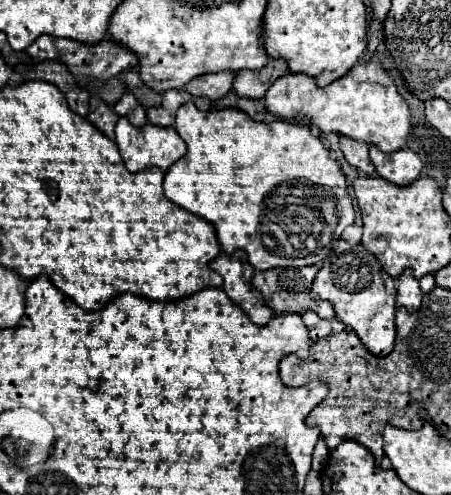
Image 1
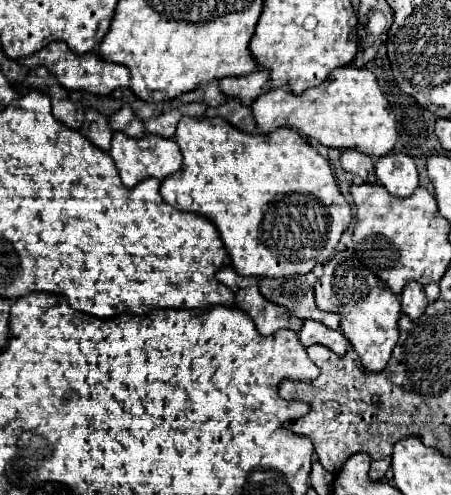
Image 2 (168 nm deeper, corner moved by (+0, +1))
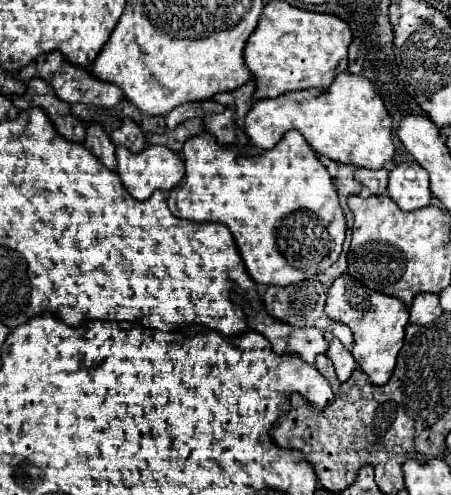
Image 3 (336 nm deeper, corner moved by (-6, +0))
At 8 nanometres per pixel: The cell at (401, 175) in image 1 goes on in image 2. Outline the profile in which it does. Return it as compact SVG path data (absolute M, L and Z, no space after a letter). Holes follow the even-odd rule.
M389 153L375 163L377 179L395 197L409 197L419 187L417 167L411 157L403 153Z

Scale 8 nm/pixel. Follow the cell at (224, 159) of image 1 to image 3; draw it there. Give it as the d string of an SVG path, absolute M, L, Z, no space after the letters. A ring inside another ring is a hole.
M203 132L185 142L183 154L187 172L181 184L167 196L169 210L185 220L225 224L231 230L245 268L255 282L267 286L289 286L313 278L337 262L345 240L347 220L333 178L299 132L287 132L271 150L256 146L221 146L213 134Z

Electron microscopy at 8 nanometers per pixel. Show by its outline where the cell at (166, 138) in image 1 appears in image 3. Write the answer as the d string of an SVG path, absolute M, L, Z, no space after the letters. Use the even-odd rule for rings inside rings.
M117 146L117 172L127 192L135 200L147 200L147 196L151 196L155 190L169 192L173 186L177 186L185 176L185 164L177 152L167 150L165 146L147 146L137 154L125 146Z

